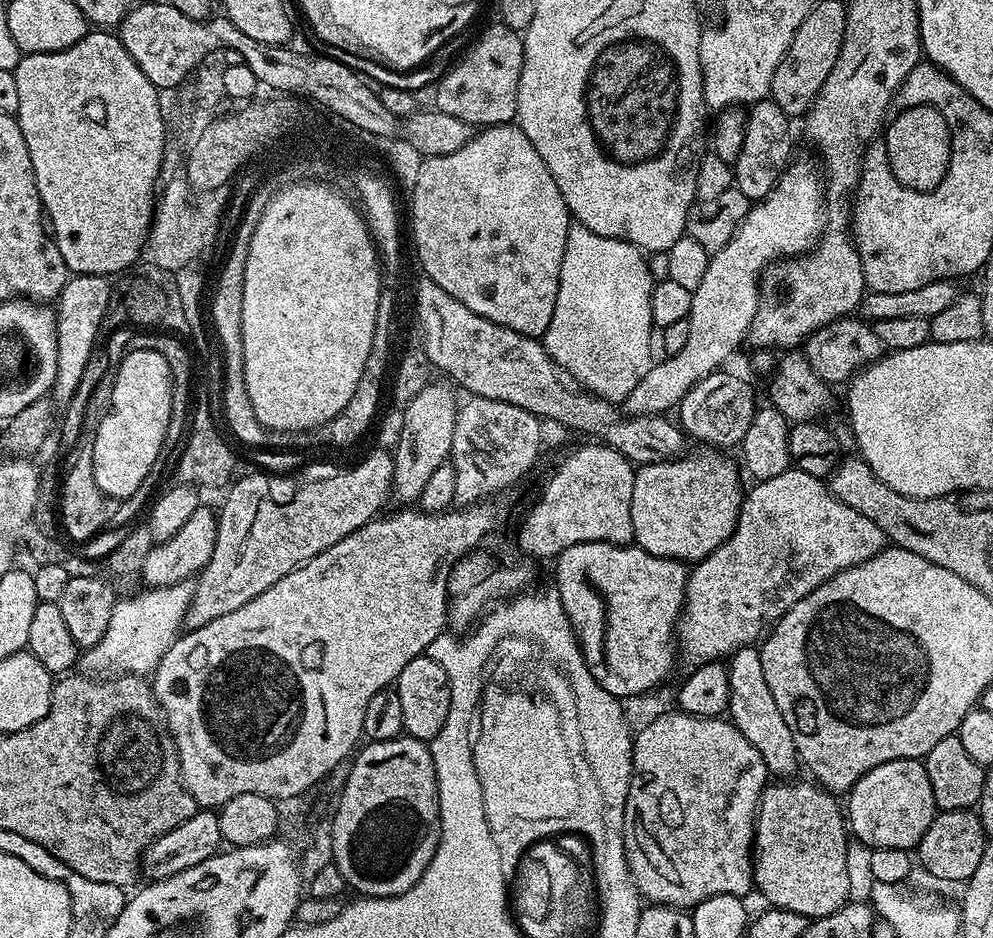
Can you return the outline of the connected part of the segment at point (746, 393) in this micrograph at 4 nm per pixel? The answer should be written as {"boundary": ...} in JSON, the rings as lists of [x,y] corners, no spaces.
{"boundary":[[[728,370],[712,372],[704,380],[699,380],[693,388],[682,399],[678,405],[678,413],[680,412],[680,420],[678,424],[681,429],[689,437],[692,436],[696,440],[704,440],[709,445],[715,446],[720,450],[728,450],[728,447],[739,445],[743,440],[746,430],[750,430],[750,422],[754,418],[758,407],[756,396],[752,393],[752,388],[740,376],[731,376]]]}

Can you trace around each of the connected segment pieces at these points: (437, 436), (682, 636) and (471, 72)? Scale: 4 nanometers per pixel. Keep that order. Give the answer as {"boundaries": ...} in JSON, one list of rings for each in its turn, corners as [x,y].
{"boundaries":[[[[430,382],[420,391],[413,400],[405,404],[402,409],[400,424],[400,437],[394,447],[394,478],[392,486],[394,496],[404,506],[412,506],[417,503],[425,488],[426,482],[451,457],[452,443],[454,442],[454,422],[456,421],[456,409],[458,399],[447,388],[449,385]]],[[[792,466],[789,467],[788,471],[777,474],[774,478],[766,478],[765,480],[753,483],[751,486],[753,488],[749,487],[747,489],[744,501],[740,507],[740,513],[738,514],[736,528],[730,534],[730,538],[726,542],[722,542],[722,546],[718,546],[718,550],[711,552],[705,560],[695,561],[688,573],[688,581],[684,591],[684,610],[680,613],[680,618],[676,622],[674,640],[678,645],[679,659],[683,663],[685,660],[688,663],[687,667],[689,669],[698,668],[700,665],[709,662],[723,661],[725,658],[731,657],[736,653],[739,648],[755,645],[765,635],[769,625],[773,622],[779,622],[796,603],[803,600],[806,594],[810,594],[818,586],[828,583],[830,578],[834,578],[842,570],[853,568],[870,558],[874,558],[874,554],[884,551],[886,547],[886,537],[882,530],[878,530],[878,525],[870,518],[866,518],[866,514],[858,514],[858,510],[850,510],[850,506],[838,502],[836,495],[828,489],[827,483],[819,476],[806,474]]],[[[502,22],[495,23],[469,46],[468,53],[449,72],[447,69],[435,85],[435,107],[450,114],[450,118],[462,118],[462,122],[473,126],[510,124],[516,120],[518,78],[522,78],[524,61],[524,37]]]]}

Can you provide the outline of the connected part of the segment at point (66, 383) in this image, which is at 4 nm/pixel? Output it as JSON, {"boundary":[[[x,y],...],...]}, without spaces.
{"boundary":[[[73,275],[66,282],[64,289],[54,304],[56,314],[56,341],[58,342],[58,370],[52,383],[50,399],[53,405],[63,406],[74,398],[78,382],[82,382],[82,373],[90,354],[98,346],[96,335],[100,332],[100,323],[108,312],[108,303],[112,300],[112,288],[107,276]]]}

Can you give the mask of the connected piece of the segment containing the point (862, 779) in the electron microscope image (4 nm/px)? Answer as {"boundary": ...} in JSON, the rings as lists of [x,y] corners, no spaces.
{"boundary":[[[885,760],[882,766],[869,768],[866,775],[860,776],[858,782],[852,786],[852,791],[846,796],[847,827],[851,835],[868,844],[869,849],[915,849],[926,834],[926,830],[930,830],[930,822],[934,822],[937,811],[934,790],[930,790],[930,778],[920,760]]]}

